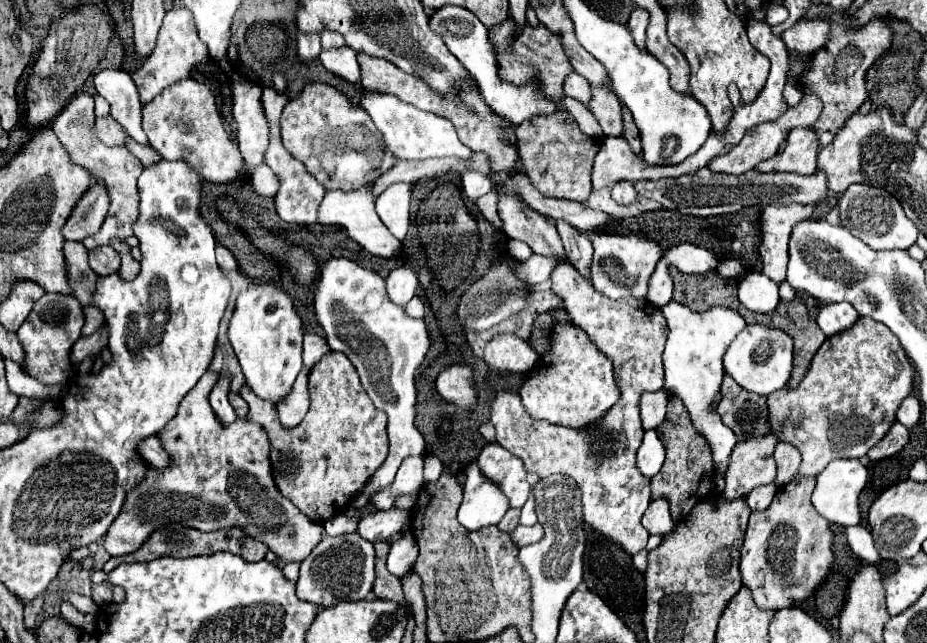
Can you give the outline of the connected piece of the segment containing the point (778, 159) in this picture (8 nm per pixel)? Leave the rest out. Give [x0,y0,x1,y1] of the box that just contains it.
[756,126,819,175]

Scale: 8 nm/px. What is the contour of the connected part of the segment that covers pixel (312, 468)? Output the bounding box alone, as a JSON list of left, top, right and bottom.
[239,352,387,522]

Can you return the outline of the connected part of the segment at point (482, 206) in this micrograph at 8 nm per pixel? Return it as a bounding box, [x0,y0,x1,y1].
[475,190,503,230]

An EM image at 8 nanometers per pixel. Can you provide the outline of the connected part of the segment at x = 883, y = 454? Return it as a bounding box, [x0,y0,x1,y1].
[867,422,909,460]

